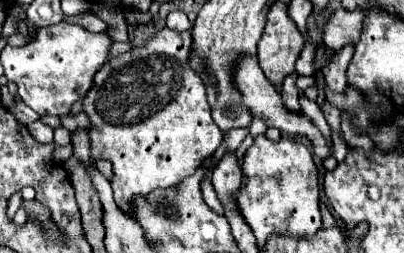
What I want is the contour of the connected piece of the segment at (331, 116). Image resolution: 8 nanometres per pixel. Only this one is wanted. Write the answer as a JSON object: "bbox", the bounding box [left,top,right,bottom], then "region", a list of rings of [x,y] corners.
{"bbox":[320,100,342,134],"region":[[[324,100],[324,104],[320,106],[320,110],[324,112],[324,118],[326,118],[326,122],[330,124],[330,128],[336,130],[338,134],[342,134],[342,130],[340,130],[340,116],[342,116],[342,110],[336,108],[336,106],[332,106],[328,100]]]}

